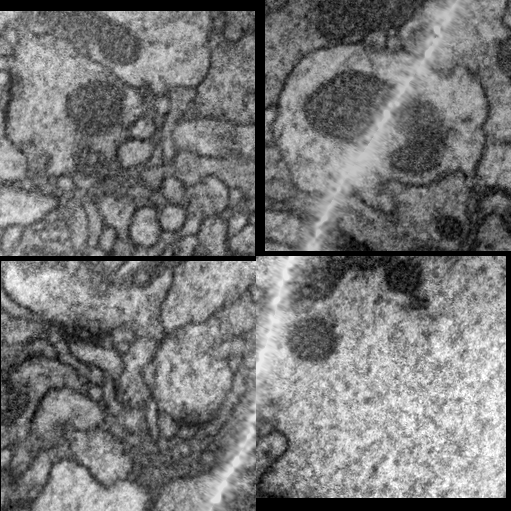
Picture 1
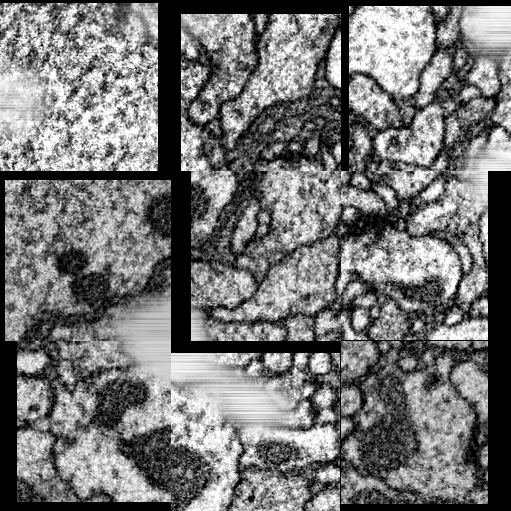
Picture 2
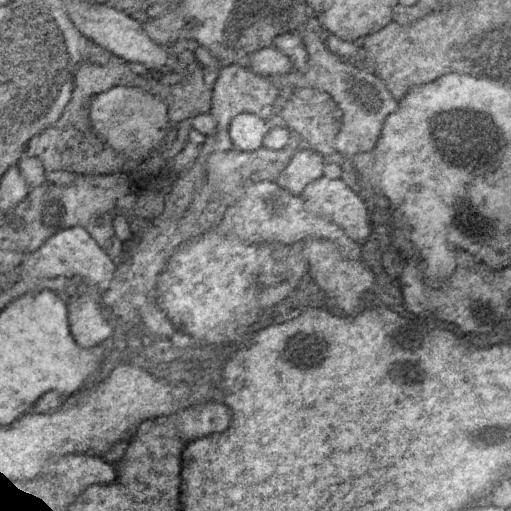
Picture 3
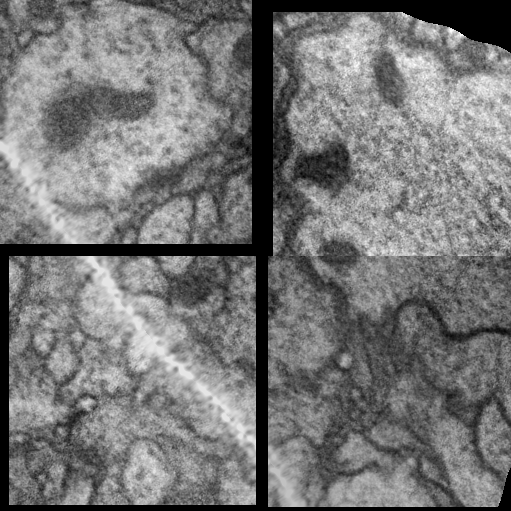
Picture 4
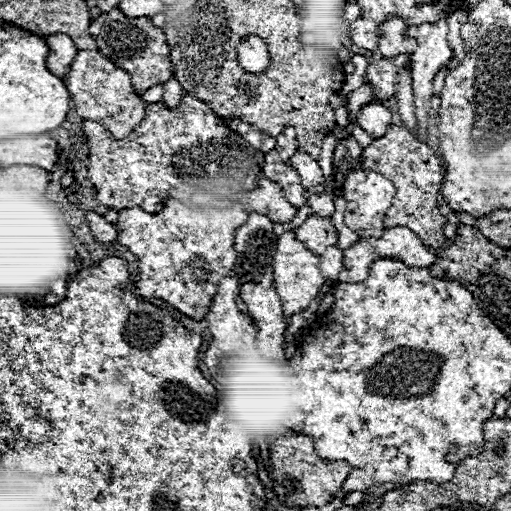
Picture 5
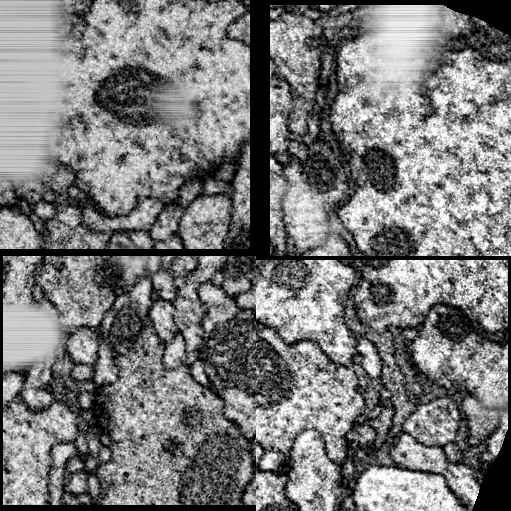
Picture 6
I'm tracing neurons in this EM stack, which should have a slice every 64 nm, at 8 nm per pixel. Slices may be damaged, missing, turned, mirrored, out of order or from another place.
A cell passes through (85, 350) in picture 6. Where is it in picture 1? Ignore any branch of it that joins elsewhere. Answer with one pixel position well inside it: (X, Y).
(137, 150)

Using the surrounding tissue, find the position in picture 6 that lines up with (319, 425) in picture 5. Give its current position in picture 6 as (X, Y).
(239, 79)

